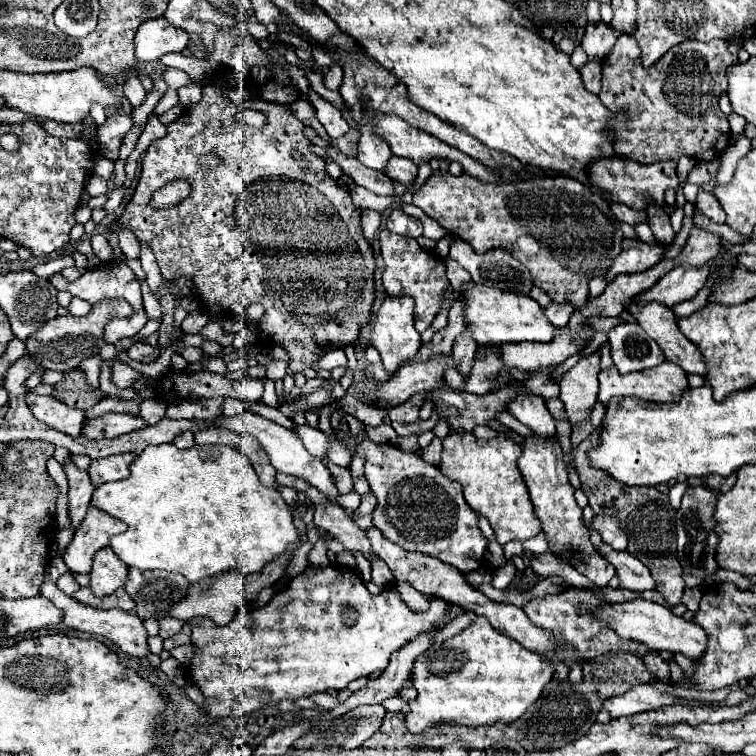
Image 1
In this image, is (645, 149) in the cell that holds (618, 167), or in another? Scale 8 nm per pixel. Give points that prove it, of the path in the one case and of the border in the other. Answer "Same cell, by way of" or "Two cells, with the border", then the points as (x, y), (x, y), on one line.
Two cells, with the border (619, 156), (625, 157), (629, 160), (634, 160), (635, 162), (641, 164), (665, 163), (667, 160), (677, 161)

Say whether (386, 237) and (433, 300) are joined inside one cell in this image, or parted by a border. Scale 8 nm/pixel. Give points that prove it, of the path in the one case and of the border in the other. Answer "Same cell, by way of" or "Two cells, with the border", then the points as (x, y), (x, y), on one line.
Same cell, by way of (391, 262), (422, 296)

